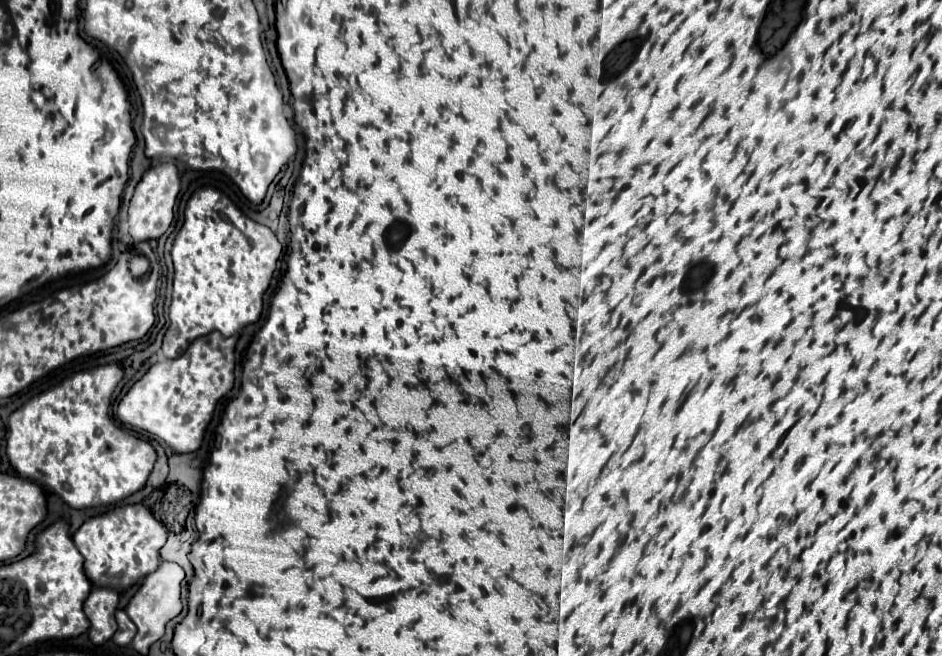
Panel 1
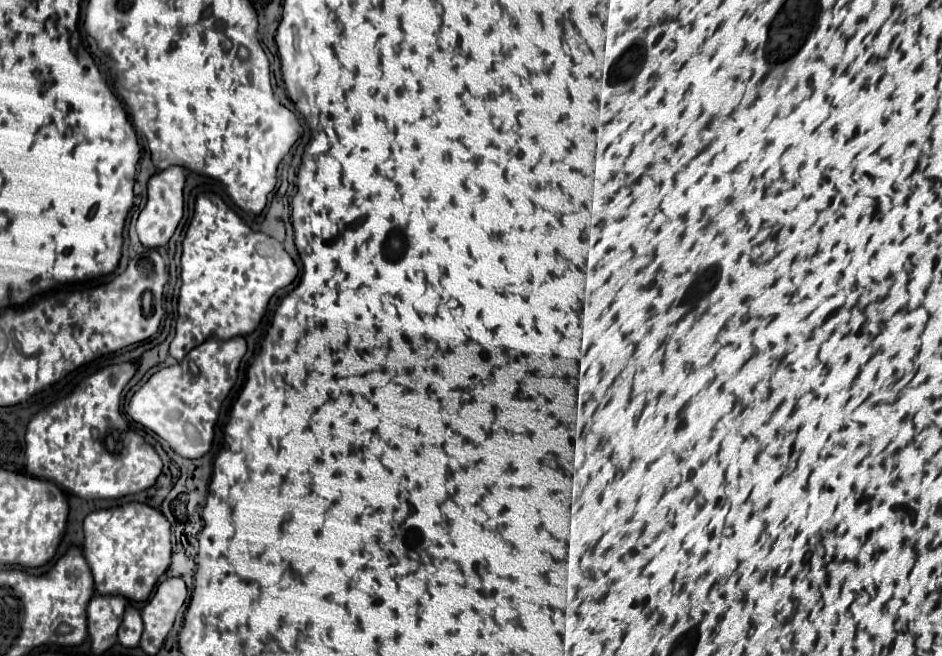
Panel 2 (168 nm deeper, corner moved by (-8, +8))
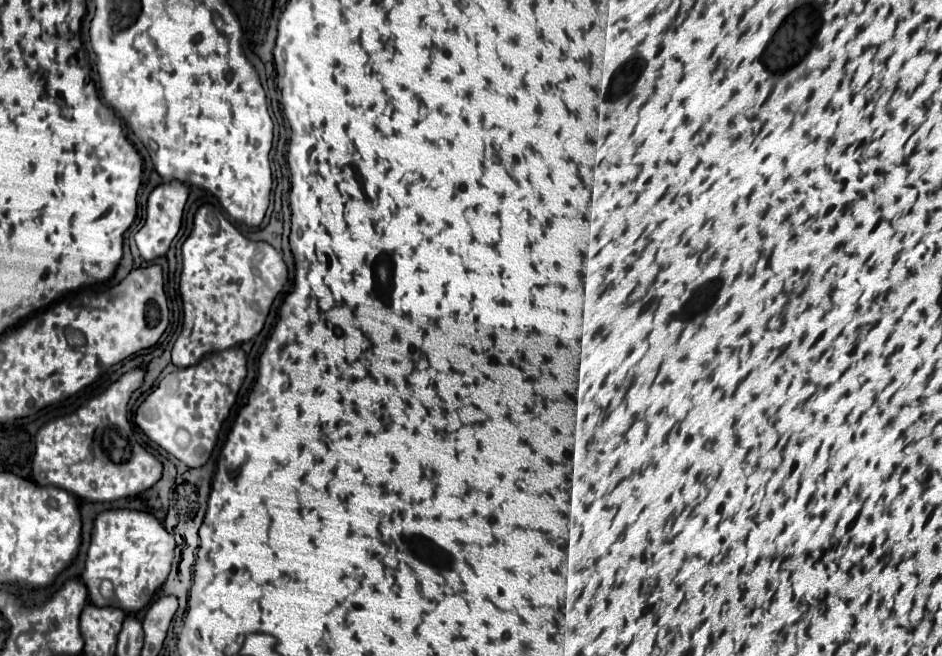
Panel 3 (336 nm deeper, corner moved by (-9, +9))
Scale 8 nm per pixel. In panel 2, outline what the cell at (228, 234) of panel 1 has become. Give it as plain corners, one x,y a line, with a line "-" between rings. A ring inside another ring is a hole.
213,192
201,194
195,202
195,214
183,240
181,292
177,304
179,320
177,320
177,334
171,342
169,354
179,362
195,346
203,344
209,338
231,340
235,336
249,336
259,326
271,296
279,288
289,286
295,280
295,276
297,276
297,266
291,260
291,256
283,250
281,242
263,232
253,232
217,194

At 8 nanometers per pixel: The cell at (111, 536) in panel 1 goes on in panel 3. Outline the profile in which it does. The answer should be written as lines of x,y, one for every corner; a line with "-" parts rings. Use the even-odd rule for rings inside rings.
110,509
98,513
86,553
86,567
82,573
82,581
90,591
90,601
98,607
120,607
126,613
144,609
170,573
174,547
174,537
152,513
134,509
-
104,579
114,583
114,599
104,599
100,595
100,583

